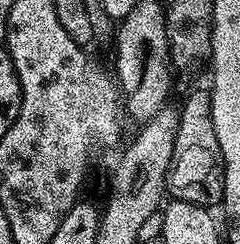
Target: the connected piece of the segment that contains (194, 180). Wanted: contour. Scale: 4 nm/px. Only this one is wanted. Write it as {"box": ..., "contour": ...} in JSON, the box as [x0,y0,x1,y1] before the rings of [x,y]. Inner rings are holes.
{"box":[167,88,224,206],"contour":[[[207,88],[194,90],[179,110],[180,122],[174,139],[172,167],[168,170],[167,192],[178,201],[219,206],[224,200],[224,160],[214,131],[211,92]]]}

